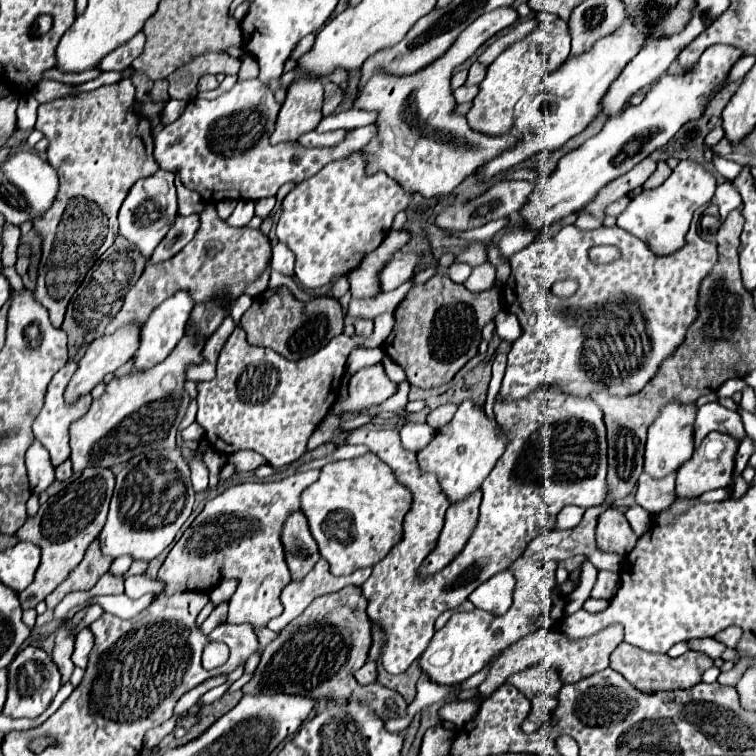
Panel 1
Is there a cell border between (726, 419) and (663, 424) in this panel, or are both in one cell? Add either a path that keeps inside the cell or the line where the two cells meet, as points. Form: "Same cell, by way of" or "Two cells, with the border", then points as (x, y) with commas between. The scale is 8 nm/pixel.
Two cells, with the border (696, 447), (694, 443), (694, 435), (695, 420), (698, 408)

